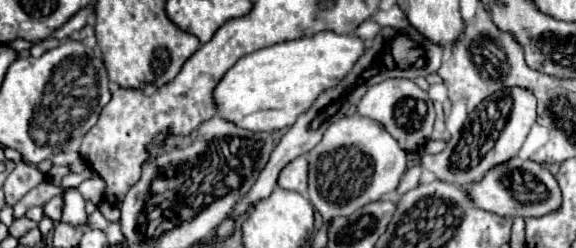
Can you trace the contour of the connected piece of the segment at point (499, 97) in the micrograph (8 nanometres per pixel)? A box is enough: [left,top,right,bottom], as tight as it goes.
[420,88,536,186]

